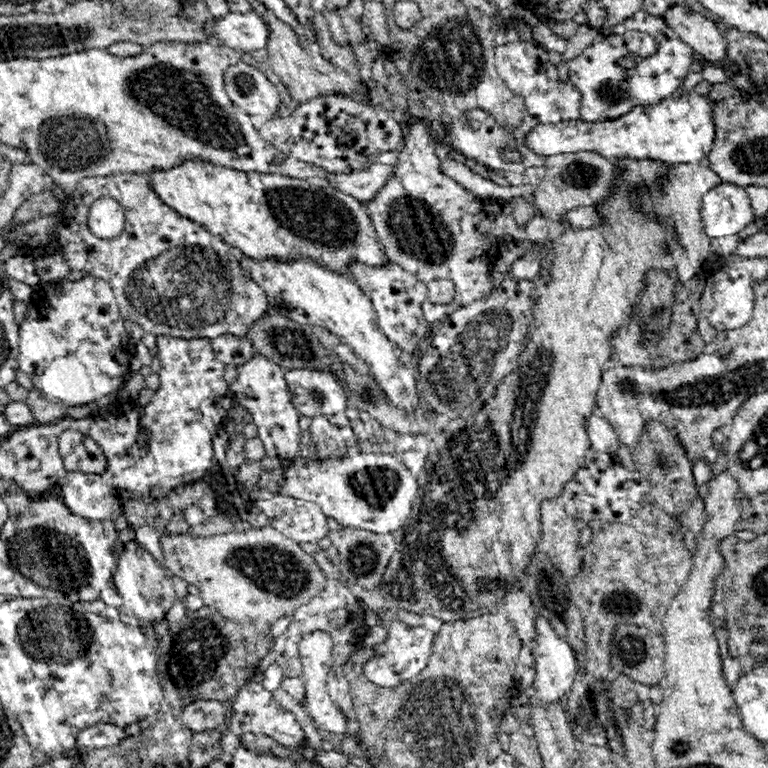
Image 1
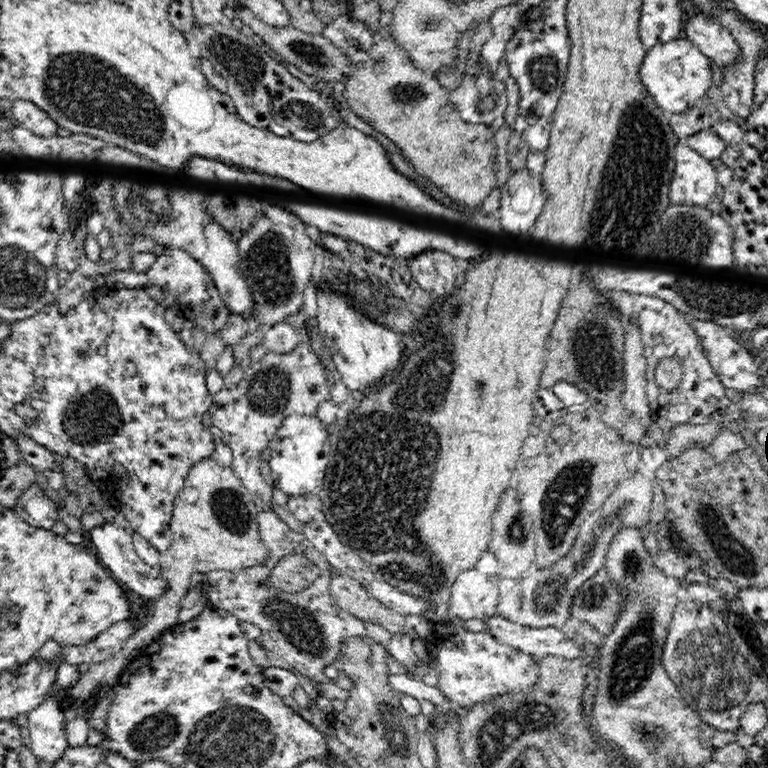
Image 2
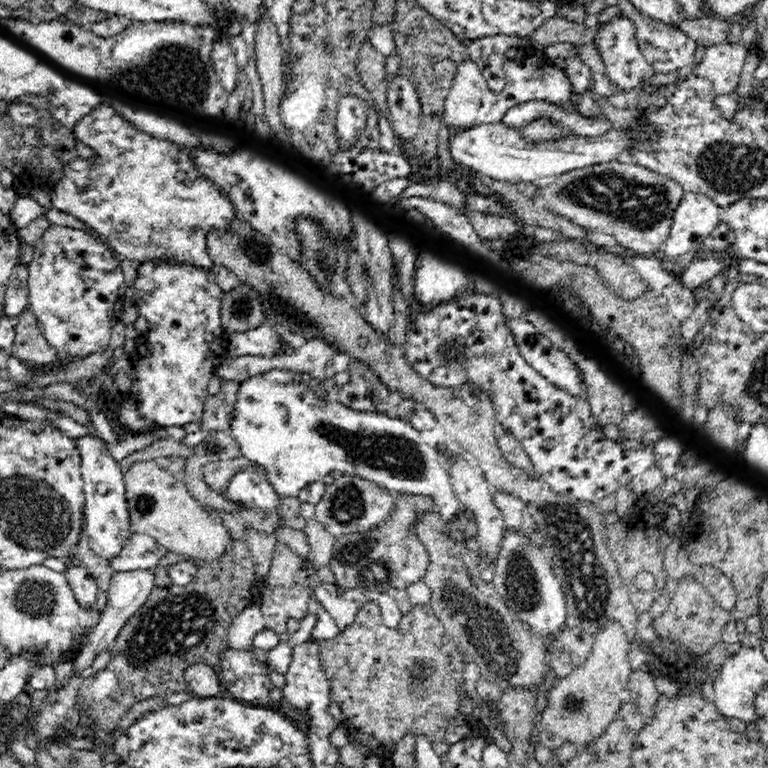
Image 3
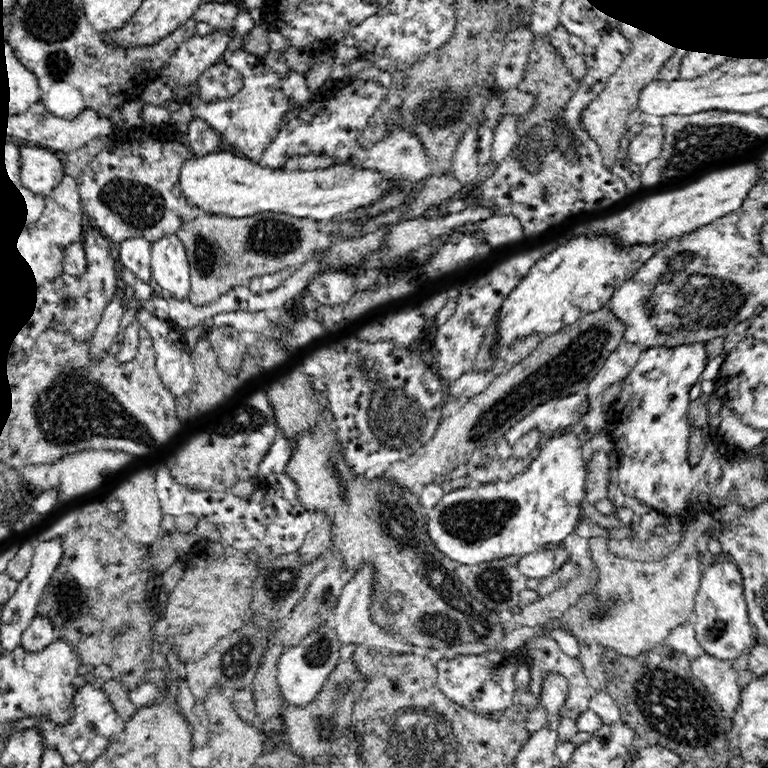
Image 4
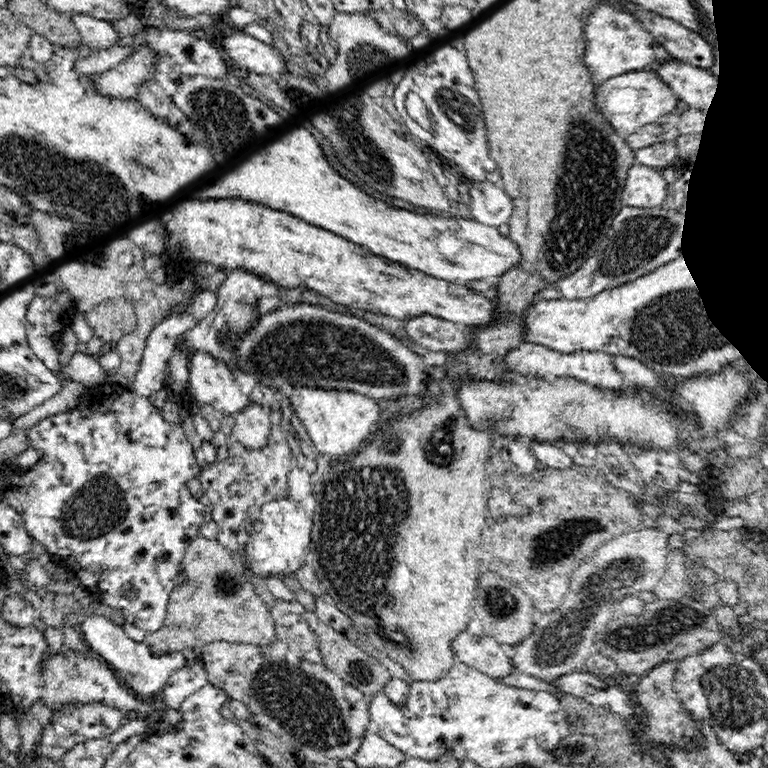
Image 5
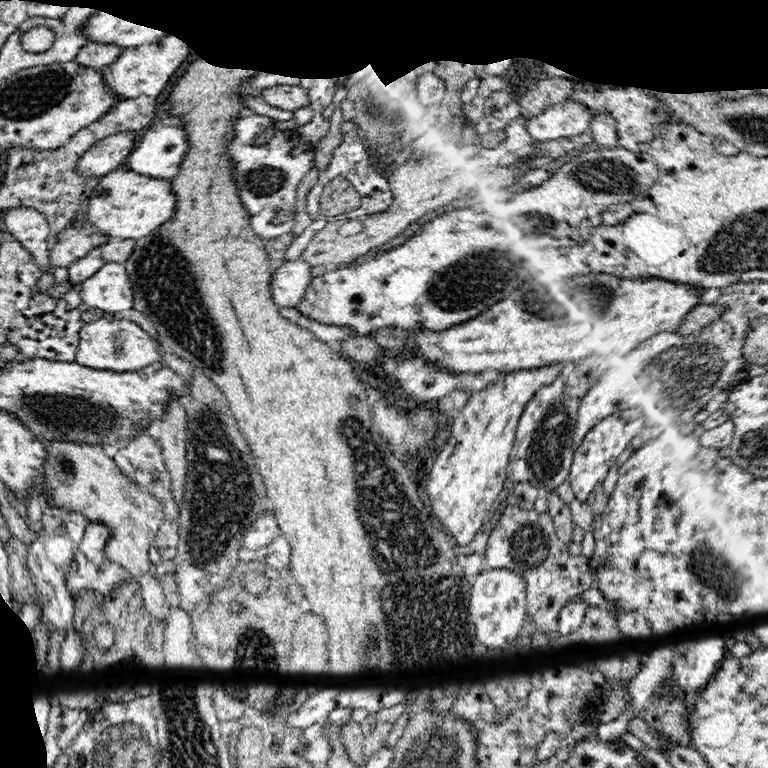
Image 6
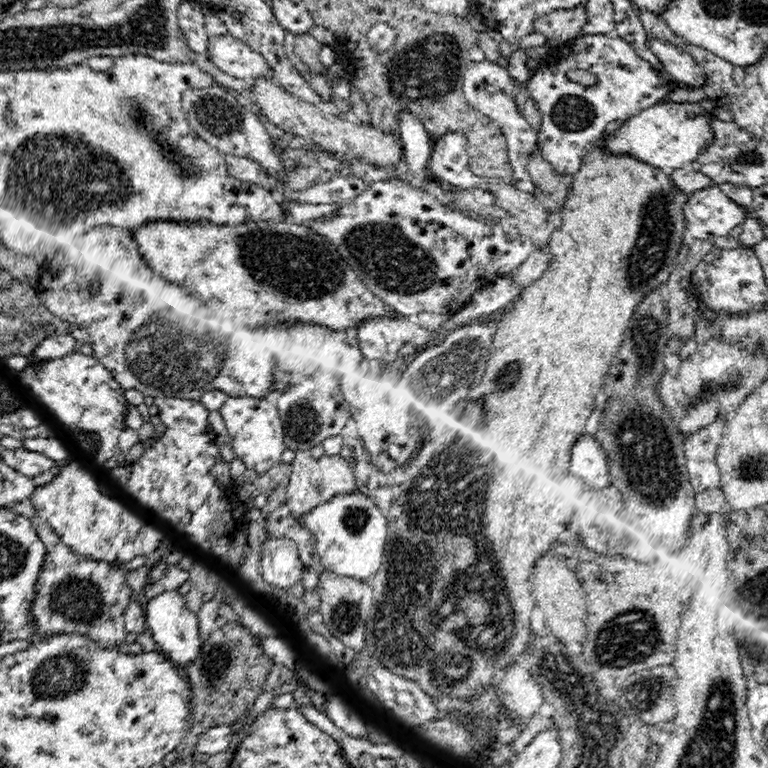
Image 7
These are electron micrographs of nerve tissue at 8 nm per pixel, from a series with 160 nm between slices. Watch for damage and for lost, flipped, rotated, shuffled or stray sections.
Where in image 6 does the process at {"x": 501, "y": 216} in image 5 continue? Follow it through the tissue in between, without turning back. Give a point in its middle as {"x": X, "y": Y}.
{"x": 289, "y": 276}

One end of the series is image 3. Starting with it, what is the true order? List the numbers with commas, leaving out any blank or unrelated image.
3, 4, 1, 7, 6, 2, 5

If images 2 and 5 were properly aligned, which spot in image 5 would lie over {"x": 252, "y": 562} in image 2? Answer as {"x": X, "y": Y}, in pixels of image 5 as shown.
{"x": 248, "y": 633}

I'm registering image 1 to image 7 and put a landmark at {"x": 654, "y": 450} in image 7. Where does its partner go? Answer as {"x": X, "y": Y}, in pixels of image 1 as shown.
{"x": 665, "y": 437}

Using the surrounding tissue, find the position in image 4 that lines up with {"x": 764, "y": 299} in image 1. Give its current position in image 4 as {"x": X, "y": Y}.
{"x": 136, "y": 356}

